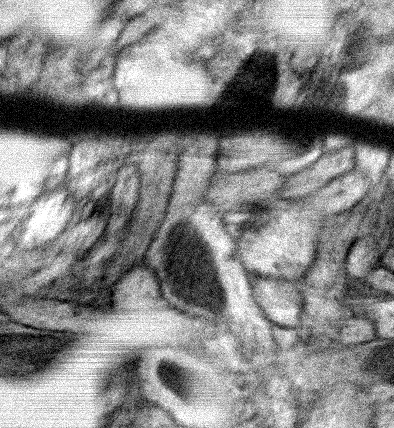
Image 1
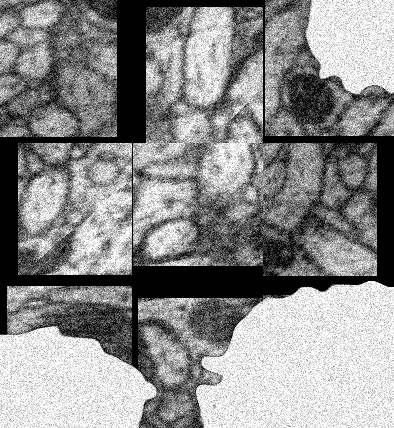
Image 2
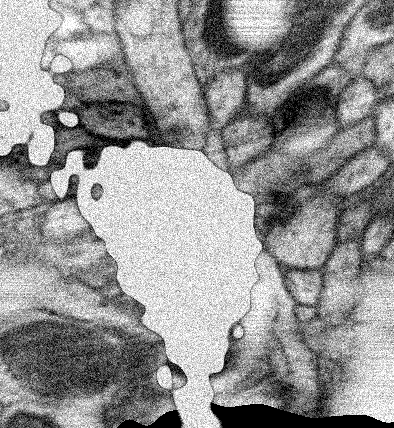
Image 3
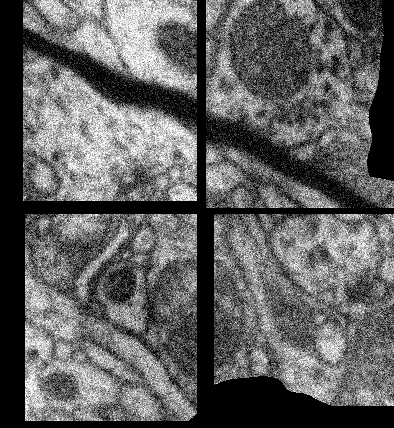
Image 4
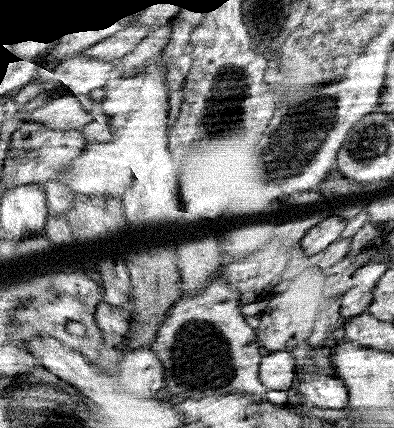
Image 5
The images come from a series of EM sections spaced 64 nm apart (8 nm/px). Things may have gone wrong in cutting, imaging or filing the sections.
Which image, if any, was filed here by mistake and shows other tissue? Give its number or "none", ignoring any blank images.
4

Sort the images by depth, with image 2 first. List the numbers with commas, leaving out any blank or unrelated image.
2, 5, 1, 3

